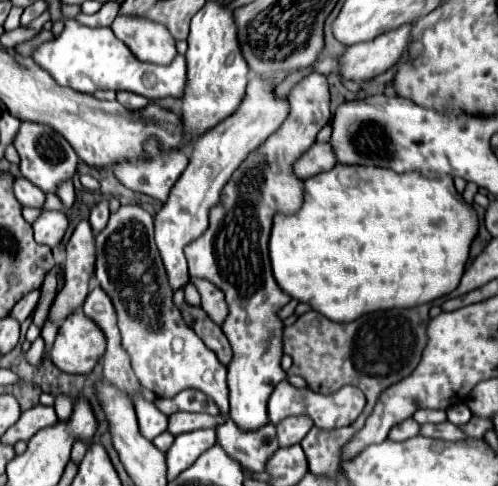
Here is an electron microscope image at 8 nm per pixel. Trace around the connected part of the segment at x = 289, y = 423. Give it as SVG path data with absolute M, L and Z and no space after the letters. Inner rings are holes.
M289 416L289 418L281 420L279 424L275 424L279 446L285 448L285 446L299 444L303 440L303 436L307 436L311 426L313 426L313 420L307 416Z

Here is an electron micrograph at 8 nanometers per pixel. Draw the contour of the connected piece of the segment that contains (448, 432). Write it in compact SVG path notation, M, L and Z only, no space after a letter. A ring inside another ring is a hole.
M441 422L441 424L425 424L421 426L421 436L427 436L427 438L443 438L443 440L449 440L449 442L461 442L461 440L469 440L469 436L457 428L455 424L451 422Z

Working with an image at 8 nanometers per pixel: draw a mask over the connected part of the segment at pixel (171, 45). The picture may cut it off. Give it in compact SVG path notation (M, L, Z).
M117 16L111 24L111 30L141 62L167 66L177 56L175 40L167 28L163 28L163 24L143 18Z

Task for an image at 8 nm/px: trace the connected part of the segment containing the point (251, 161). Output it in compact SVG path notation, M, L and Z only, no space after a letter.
M323 74L305 76L291 88L287 102L289 102L289 114L287 114L285 122L279 126L277 132L273 132L265 140L265 144L259 150L251 152L251 156L247 156L247 160L235 170L235 174L227 182L227 188L223 190L219 206L215 206L211 210L207 232L199 240L191 242L185 252L187 262L189 262L189 274L193 278L205 278L205 280L213 282L219 290L223 290L225 300L229 304L229 316L223 324L223 332L229 338L231 348L233 348L233 360L227 366L227 384L229 384L229 402L231 402L229 418L237 424L237 428L241 428L245 432L259 430L265 424L269 424L269 418L267 418L269 396L271 396L273 388L287 376L281 368L283 322L277 318L277 310L283 308L291 298L279 288L279 284L273 278L267 242L269 242L273 214L275 212L285 212L285 214L297 212L303 204L303 182L299 182L299 180L295 180L295 176L291 176L291 164L315 142L317 132L329 122L331 112L329 112L327 78Z

